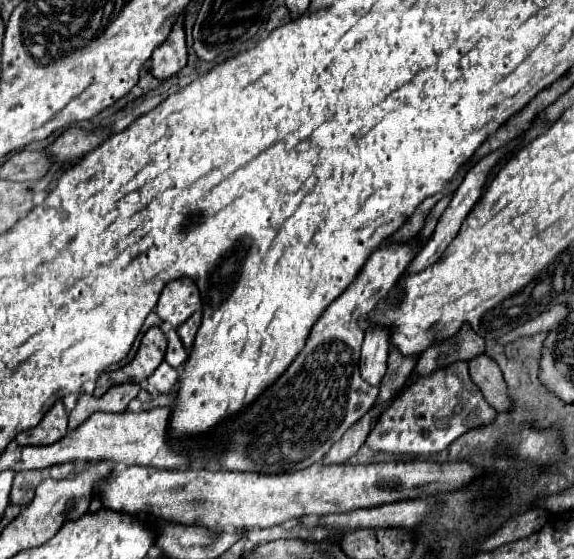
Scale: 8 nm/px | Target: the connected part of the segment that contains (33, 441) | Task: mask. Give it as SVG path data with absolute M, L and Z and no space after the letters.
M58 400L50 408L50 412L46 412L42 422L32 430L20 432L16 436L16 442L22 446L46 446L58 442L62 436L66 436L66 432L68 432L68 414L64 410L62 400Z

